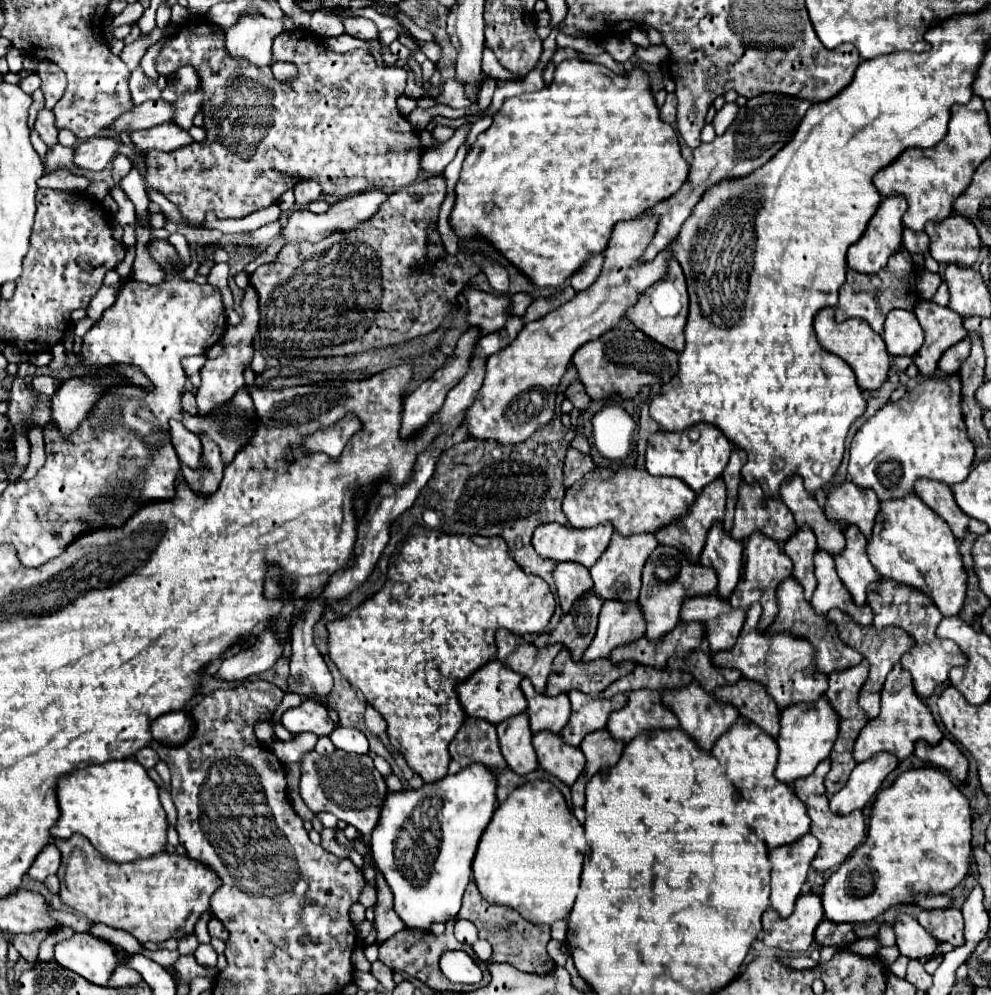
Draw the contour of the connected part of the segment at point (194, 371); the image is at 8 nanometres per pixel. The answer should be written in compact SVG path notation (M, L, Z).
M191 356L191 358L183 358L183 370L187 374L187 378L191 380L191 384L197 388L201 386L201 366L205 366L205 356Z

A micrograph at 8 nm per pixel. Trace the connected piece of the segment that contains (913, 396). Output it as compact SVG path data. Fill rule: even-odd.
M959 376L931 378L919 384L899 402L877 410L851 442L849 476L861 488L873 488L879 502L899 500L915 492L917 480L937 480L947 486L959 484L973 464L973 444L961 418Z

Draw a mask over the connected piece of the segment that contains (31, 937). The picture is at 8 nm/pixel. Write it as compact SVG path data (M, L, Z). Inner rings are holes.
M35 932L35 934L17 934L11 938L11 944L19 950L19 954L29 960L35 962L37 952L39 952L39 944L43 942L43 938L47 936L47 932Z

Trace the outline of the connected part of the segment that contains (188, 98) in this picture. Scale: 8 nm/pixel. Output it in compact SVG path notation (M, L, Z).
M197 86L197 90L189 90L185 92L181 98L175 100L175 124L179 124L181 128L191 128L193 126L193 118L195 114L201 110L201 102L203 102L203 94L201 94L201 86Z

